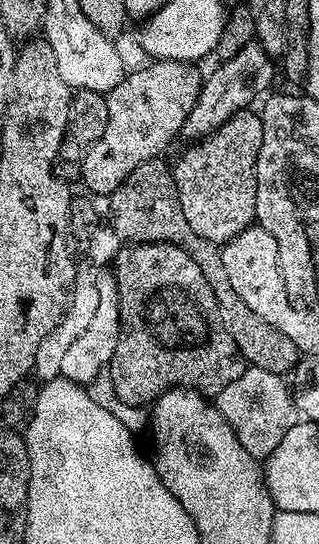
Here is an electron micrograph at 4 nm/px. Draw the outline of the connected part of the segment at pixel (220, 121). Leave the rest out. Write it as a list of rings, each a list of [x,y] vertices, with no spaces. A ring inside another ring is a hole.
[[[253,44],[242,48],[238,56],[230,56],[216,64],[220,66],[214,67],[201,81],[198,100],[184,122],[183,137],[196,140],[201,136],[213,134],[240,110],[249,109],[253,105],[251,102],[255,100],[256,94],[263,95],[264,86],[270,85],[272,77],[278,74],[277,67],[275,70],[272,62],[273,59],[259,44]]]

